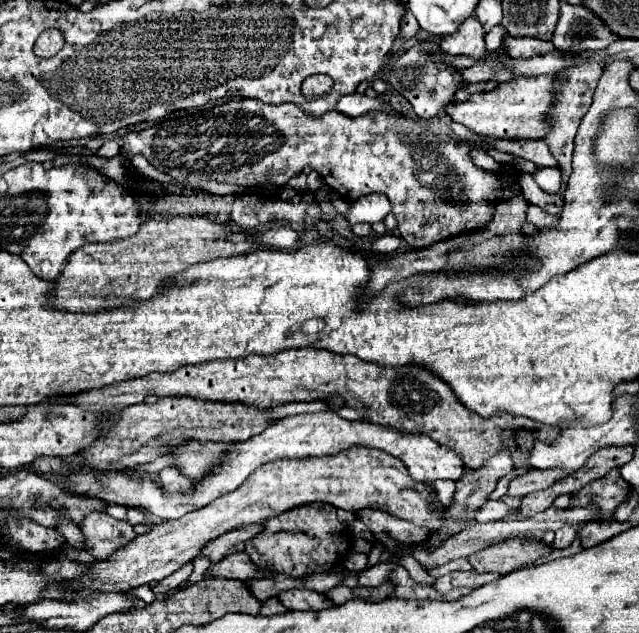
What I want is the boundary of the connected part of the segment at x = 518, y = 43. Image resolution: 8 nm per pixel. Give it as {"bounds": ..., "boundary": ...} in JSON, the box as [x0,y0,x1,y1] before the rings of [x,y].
{"bounds":[505,34,557,60],"boundary":[[[505,34],[505,46],[511,58],[517,60],[531,60],[533,56],[543,56],[557,50],[553,48],[553,42],[545,42],[537,38],[511,38],[507,34]]]}

